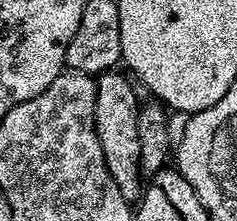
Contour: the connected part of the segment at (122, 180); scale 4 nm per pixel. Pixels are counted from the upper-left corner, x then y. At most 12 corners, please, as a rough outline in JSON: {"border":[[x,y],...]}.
{"border":[[124,73],[96,75],[95,128],[111,180],[143,193],[139,97]]}

